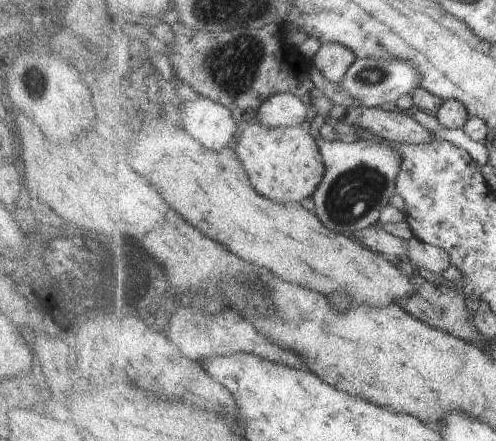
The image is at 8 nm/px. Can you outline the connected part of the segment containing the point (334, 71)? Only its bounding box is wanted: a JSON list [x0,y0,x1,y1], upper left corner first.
[313,43,358,87]

